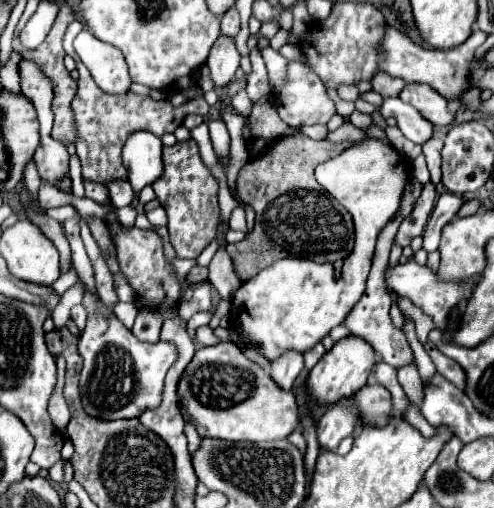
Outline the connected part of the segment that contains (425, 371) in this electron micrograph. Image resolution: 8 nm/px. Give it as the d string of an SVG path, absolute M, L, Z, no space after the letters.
M406 321L406 325L404 325L404 333L408 337L408 343L412 345L412 351L416 353L416 365L418 365L422 381L430 383L430 379L436 375L436 369L434 369L432 359L428 357L428 353L424 353L424 347L420 345L420 341L418 341L418 337L414 333L414 325L410 321Z

